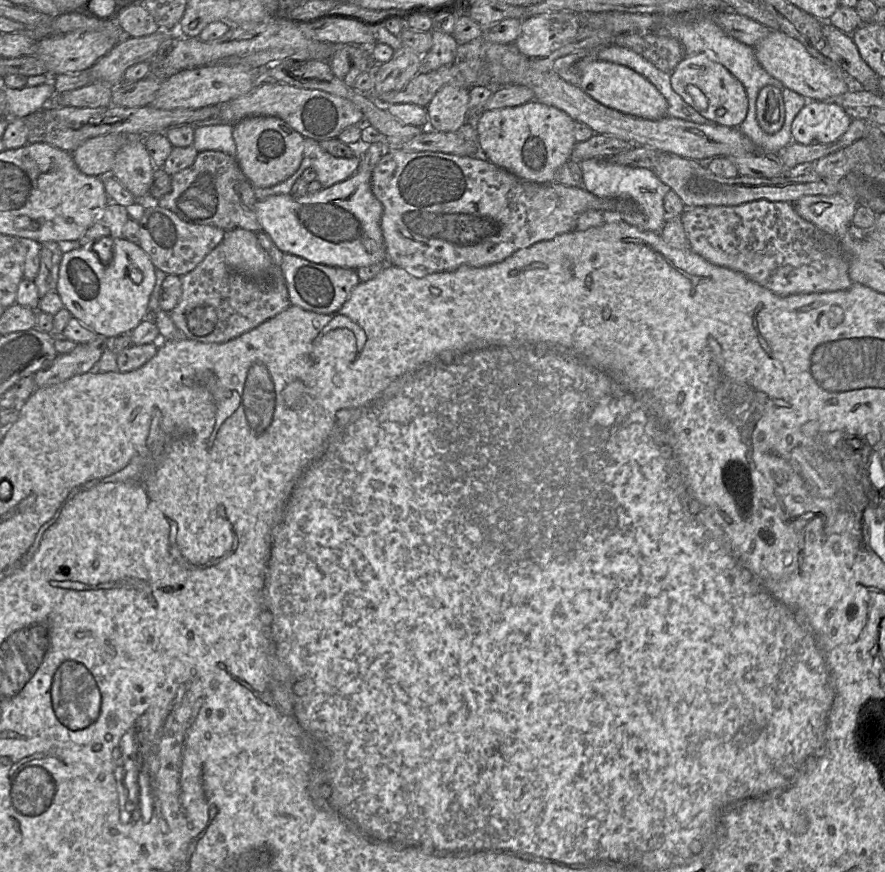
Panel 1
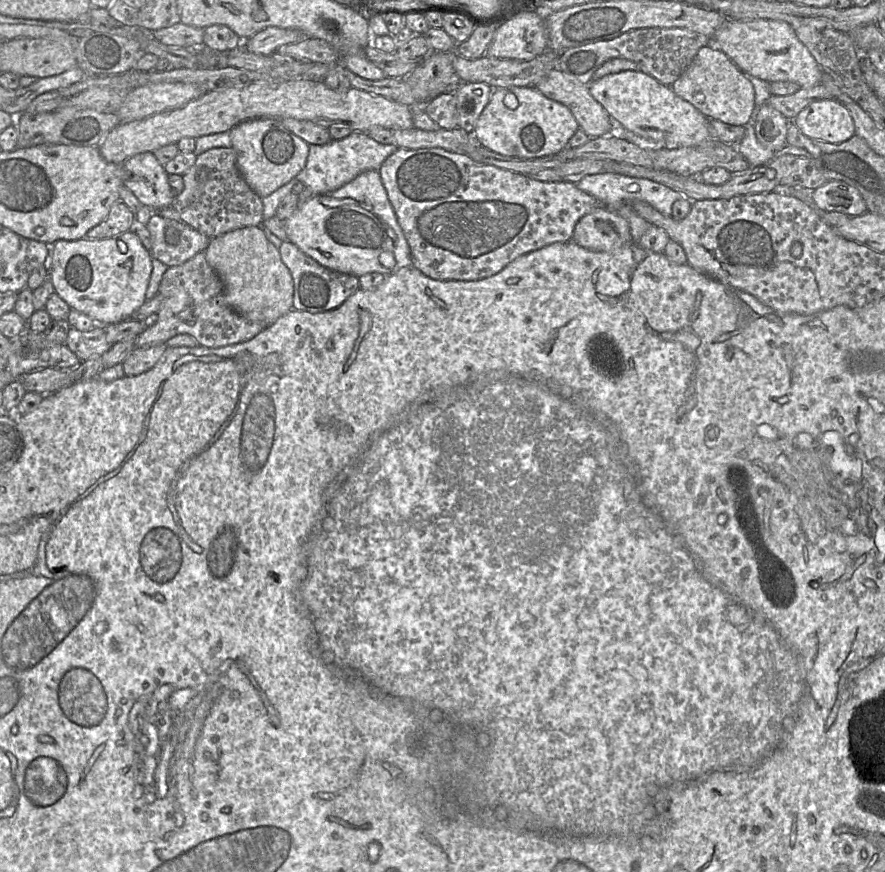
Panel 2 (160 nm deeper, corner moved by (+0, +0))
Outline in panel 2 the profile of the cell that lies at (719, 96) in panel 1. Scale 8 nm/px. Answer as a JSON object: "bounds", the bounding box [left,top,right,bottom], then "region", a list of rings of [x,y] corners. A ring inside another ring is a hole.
{"bounds":[670,43,755,126],"region":[[[713,43],[699,49],[692,63],[670,86],[673,92],[692,104],[708,119],[744,126],[753,111],[755,92],[748,77]]]}

